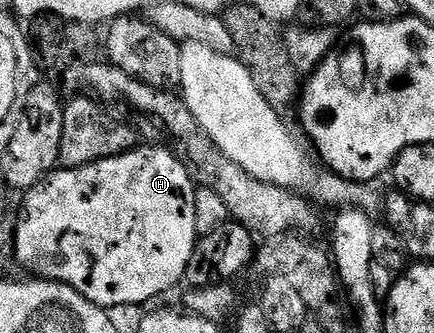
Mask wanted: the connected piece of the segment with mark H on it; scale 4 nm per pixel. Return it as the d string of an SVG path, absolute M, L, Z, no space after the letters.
M144 144L135 150L127 150L122 156L107 158L77 170L57 168L47 174L37 186L23 195L24 207L18 211L16 219L16 261L29 270L29 275L45 282L61 282L74 288L83 296L85 302L93 302L95 306L113 308L112 306L136 306L139 302L148 302L176 285L184 282L186 264L190 264L190 256L194 252L198 235L194 228L194 196L197 187L192 181L188 167L160 144Z

